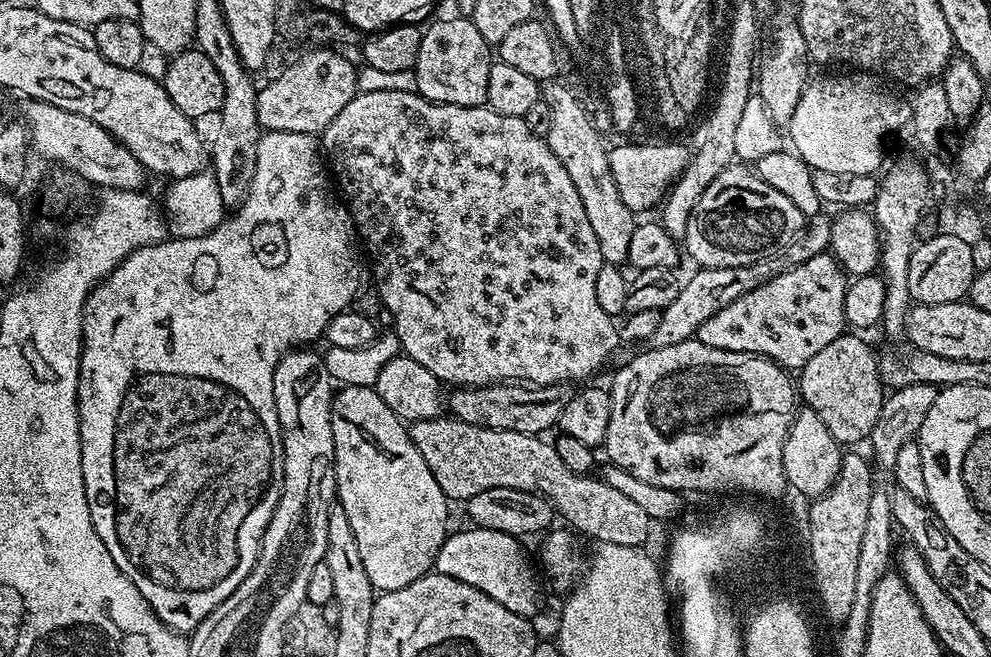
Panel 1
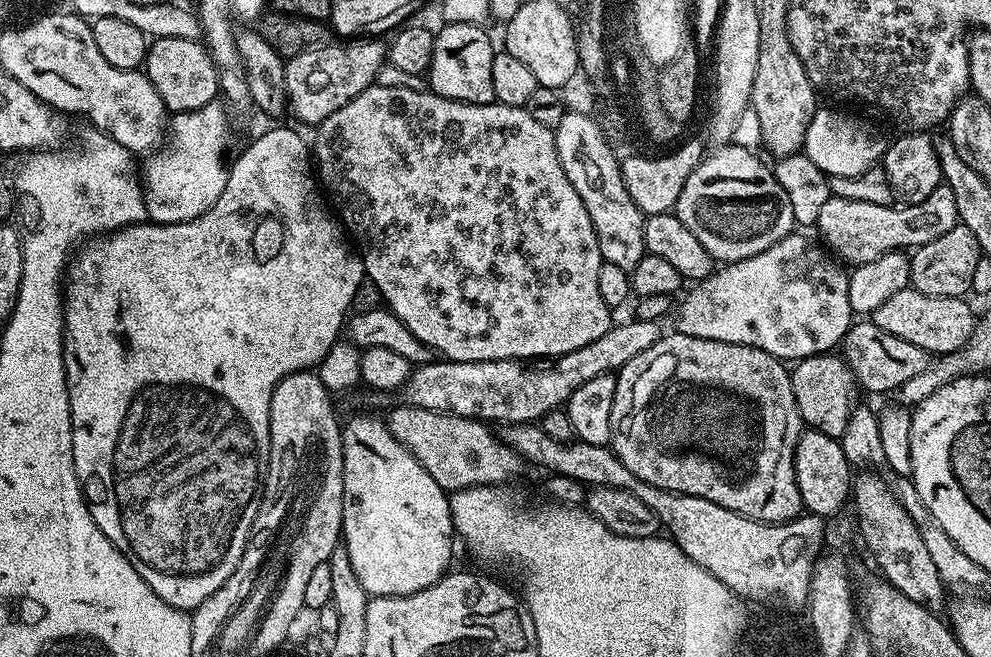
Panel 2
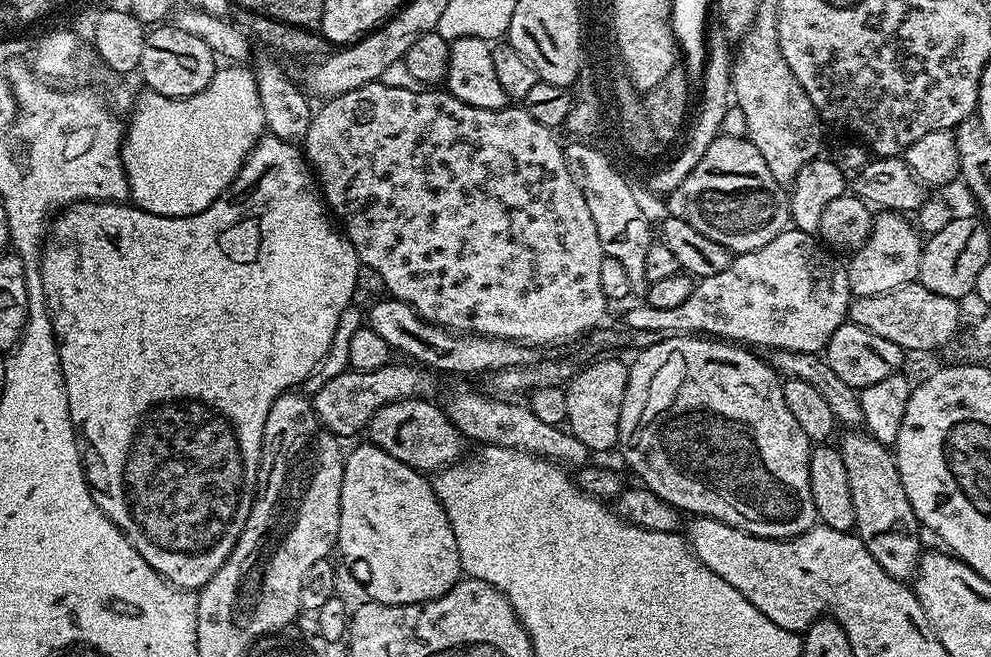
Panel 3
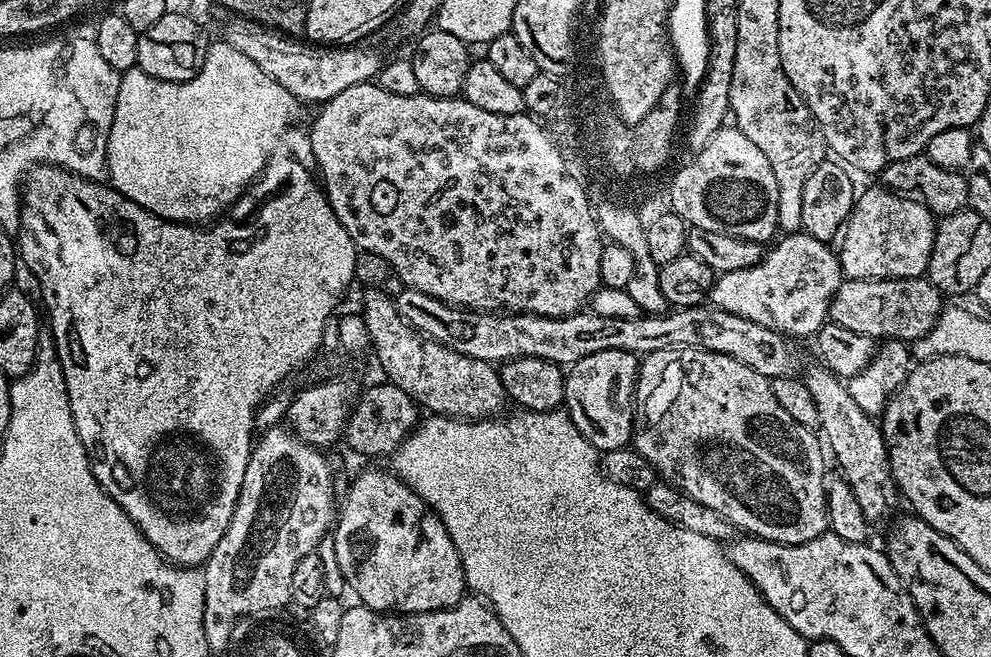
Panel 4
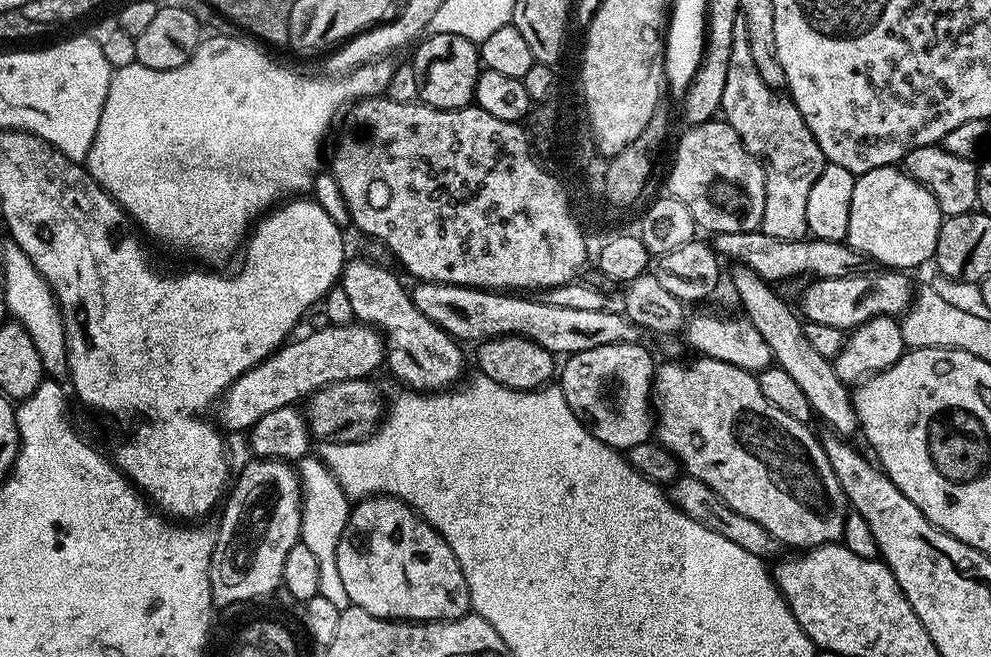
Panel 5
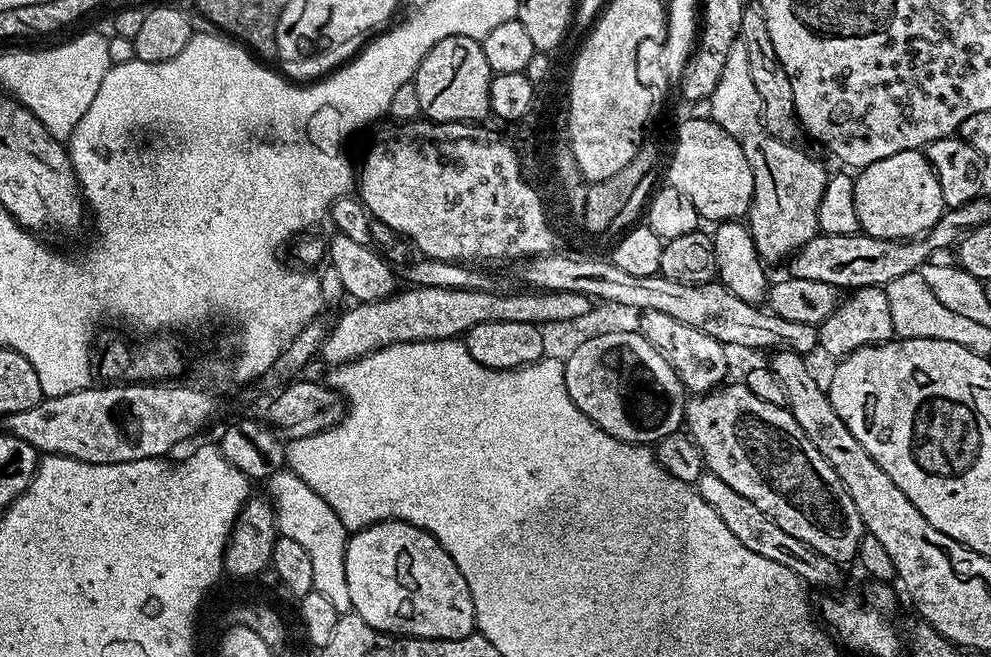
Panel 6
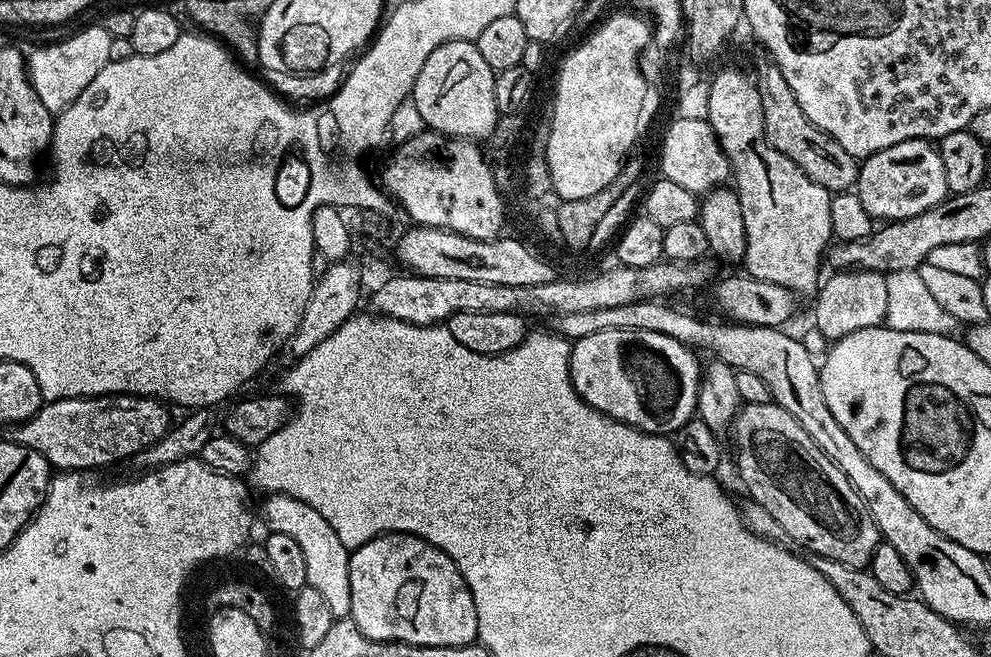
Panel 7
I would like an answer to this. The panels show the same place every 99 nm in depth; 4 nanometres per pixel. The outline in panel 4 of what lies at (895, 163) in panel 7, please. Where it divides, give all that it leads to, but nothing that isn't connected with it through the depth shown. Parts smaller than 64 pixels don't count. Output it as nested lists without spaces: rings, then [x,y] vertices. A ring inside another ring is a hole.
[[[875,186],[859,193],[842,229],[838,255],[843,275],[850,280],[889,280],[924,276],[928,270],[937,221],[932,211],[889,188]]]

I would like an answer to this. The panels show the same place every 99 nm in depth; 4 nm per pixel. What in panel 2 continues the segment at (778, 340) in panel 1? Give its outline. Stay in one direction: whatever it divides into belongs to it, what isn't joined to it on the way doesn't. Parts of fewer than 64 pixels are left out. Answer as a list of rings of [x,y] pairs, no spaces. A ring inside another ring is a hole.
[[[793,232],[758,255],[719,267],[706,279],[695,283],[681,306],[679,303],[675,331],[681,336],[706,341],[754,346],[786,362],[829,353],[843,341],[854,322],[849,302],[850,274],[829,251],[818,246],[799,232]]]

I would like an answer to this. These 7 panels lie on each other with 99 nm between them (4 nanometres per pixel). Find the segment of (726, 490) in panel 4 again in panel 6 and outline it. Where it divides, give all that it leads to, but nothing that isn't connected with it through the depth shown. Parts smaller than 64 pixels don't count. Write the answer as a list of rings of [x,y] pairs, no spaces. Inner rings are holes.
[[[743,382],[725,383],[715,392],[697,395],[686,404],[686,431],[692,441],[702,450],[704,467],[709,472],[718,474],[726,486],[738,490],[742,498],[750,498],[766,518],[774,518],[786,534],[798,538],[798,542],[806,542],[806,546],[814,546],[818,554],[826,554],[836,564],[847,565],[847,560],[857,559],[860,543],[864,537],[864,523],[858,514],[858,506],[854,506],[854,498],[842,486],[842,478],[834,474],[834,466],[818,454],[818,446],[806,438],[802,426],[792,417],[787,408],[770,406],[770,402],[762,402]]]

